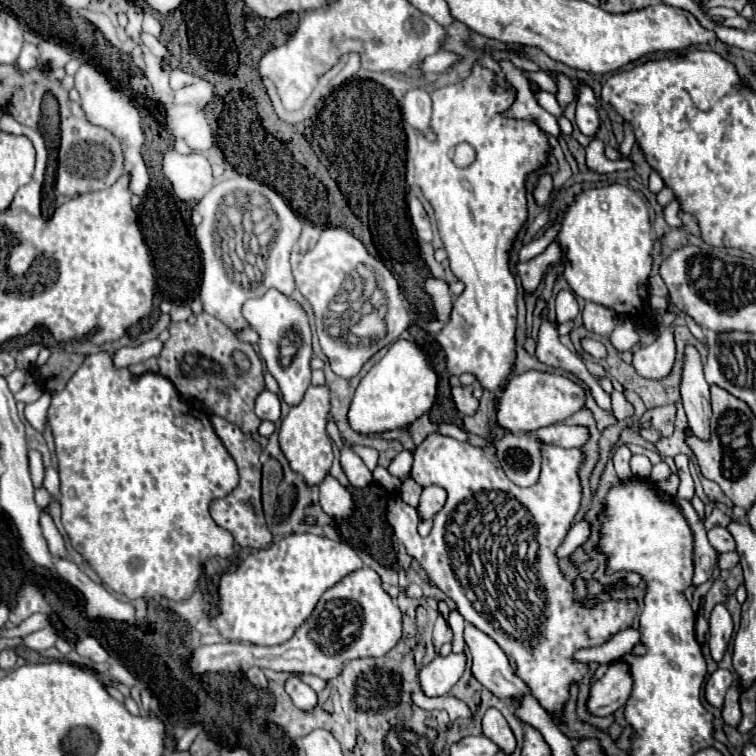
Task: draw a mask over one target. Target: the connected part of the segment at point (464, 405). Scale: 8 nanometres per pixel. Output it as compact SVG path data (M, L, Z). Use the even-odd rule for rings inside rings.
M457 386L451 390L451 396L453 396L453 402L457 406L457 410L461 414L467 414L467 416L473 416L479 408L479 400L471 394L471 390L463 388L463 386Z

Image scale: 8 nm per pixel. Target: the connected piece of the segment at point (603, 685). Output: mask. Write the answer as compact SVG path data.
M615 660L609 664L605 676L591 684L591 694L587 708L597 716L607 716L625 706L631 696L633 676L629 676L629 664L625 660Z

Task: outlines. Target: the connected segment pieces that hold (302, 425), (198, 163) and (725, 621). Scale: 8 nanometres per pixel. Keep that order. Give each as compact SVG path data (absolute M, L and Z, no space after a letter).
M311 384L307 388L301 404L297 404L289 410L289 414L283 418L281 428L279 428L279 444L281 444L283 454L287 456L291 468L295 472L299 472L309 484L321 484L333 462L331 440L325 432L329 412L331 412L329 386L327 384L323 384L323 386Z
M169 150L163 156L163 174L173 184L175 196L185 202L199 202L213 186L213 174L207 158L199 152L181 154Z
M717 604L709 616L709 650L715 662L719 662L727 650L729 638L733 634L733 620L723 604Z

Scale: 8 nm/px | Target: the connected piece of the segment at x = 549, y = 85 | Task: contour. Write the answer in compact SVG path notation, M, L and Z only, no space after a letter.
M539 70L539 72L525 72L525 76L527 76L531 82L535 82L539 88L555 94L555 82L553 82L545 72L541 72L541 70Z

